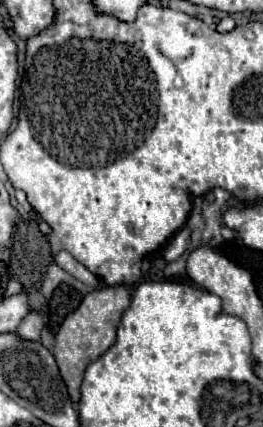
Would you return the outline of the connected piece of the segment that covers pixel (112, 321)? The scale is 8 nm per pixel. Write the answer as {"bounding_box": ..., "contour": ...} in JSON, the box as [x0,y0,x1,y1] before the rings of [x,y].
{"bounding_box":[53,286,131,402],"contour":[[[111,286],[105,290],[93,290],[91,294],[87,294],[83,298],[81,306],[63,320],[63,324],[55,336],[53,356],[57,360],[61,378],[65,380],[73,402],[77,402],[81,396],[79,386],[81,386],[83,372],[85,372],[87,364],[95,362],[115,342],[115,328],[119,326],[119,316],[123,316],[123,312],[127,310],[127,304],[131,304],[131,300],[129,300],[129,292],[125,286]]]}

